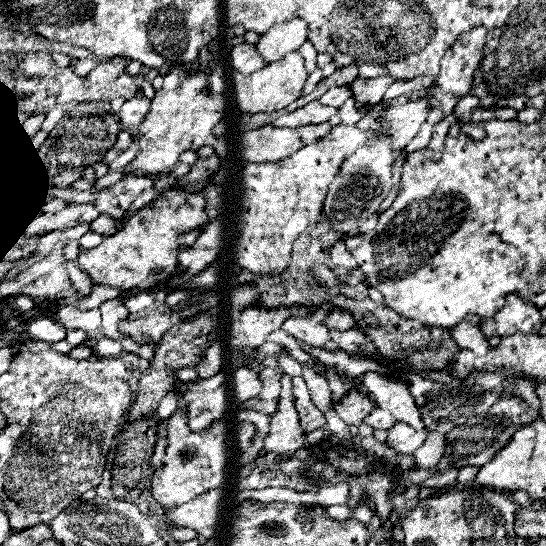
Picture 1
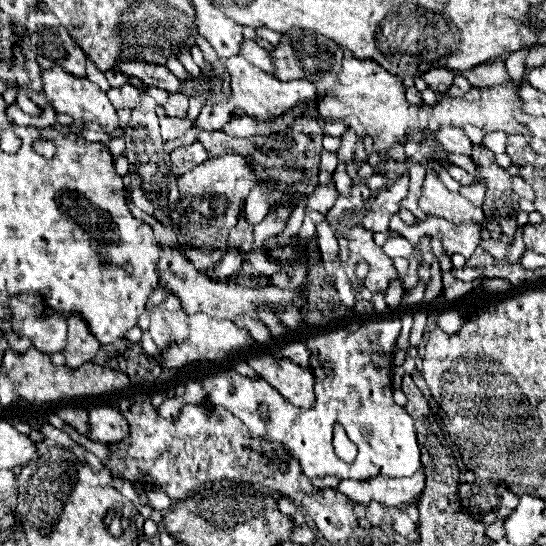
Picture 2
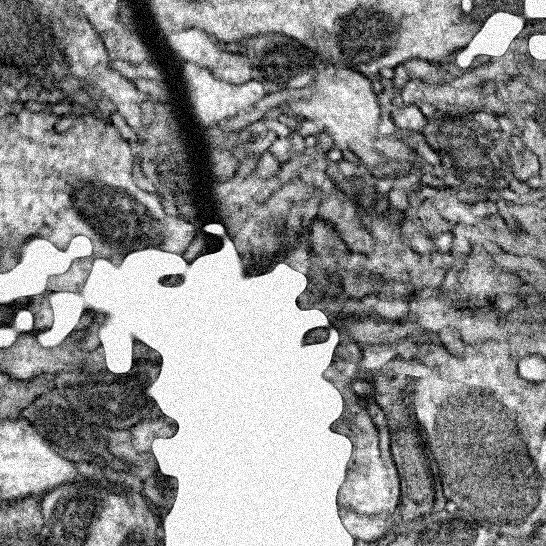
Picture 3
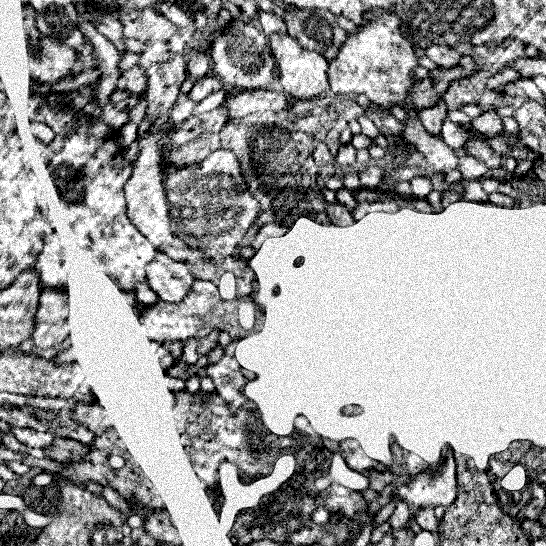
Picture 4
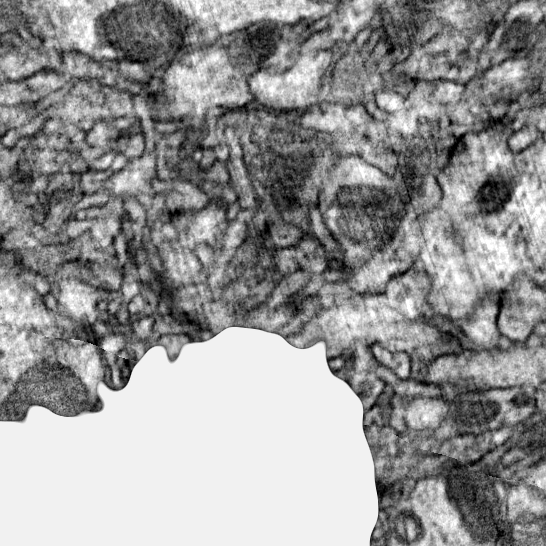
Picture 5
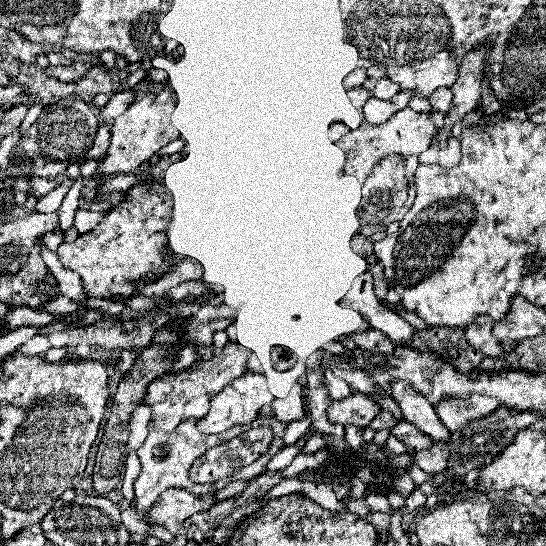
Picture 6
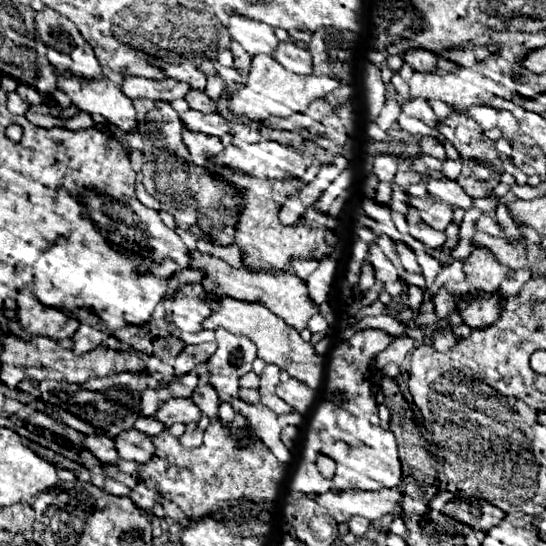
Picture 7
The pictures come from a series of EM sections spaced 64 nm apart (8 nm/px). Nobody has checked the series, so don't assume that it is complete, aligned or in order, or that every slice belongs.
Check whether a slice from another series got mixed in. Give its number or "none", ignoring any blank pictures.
none

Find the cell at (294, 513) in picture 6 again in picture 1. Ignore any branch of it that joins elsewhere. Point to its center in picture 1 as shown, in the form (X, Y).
(291, 545)

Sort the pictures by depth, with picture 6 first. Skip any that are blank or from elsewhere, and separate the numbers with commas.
6, 1, 3, 7, 2, 5, 4

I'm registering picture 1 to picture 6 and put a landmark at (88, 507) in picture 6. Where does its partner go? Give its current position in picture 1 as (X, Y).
(109, 509)

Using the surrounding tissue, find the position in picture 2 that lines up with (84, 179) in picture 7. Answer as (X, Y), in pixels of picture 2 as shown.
(72, 188)

